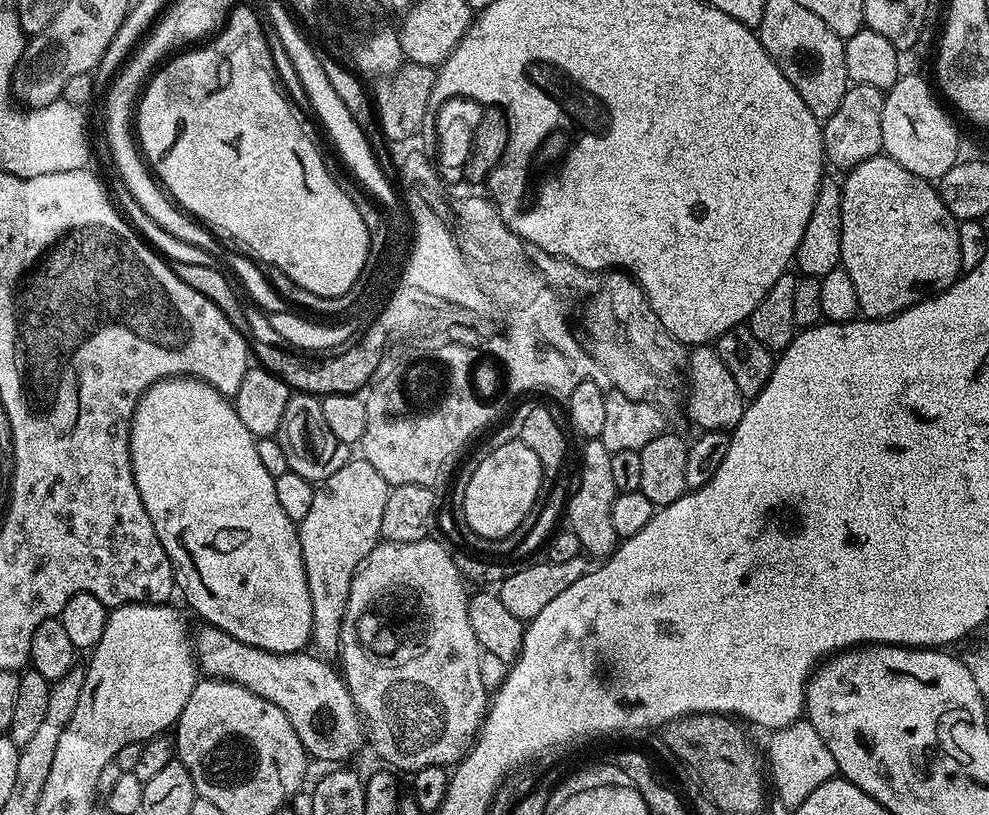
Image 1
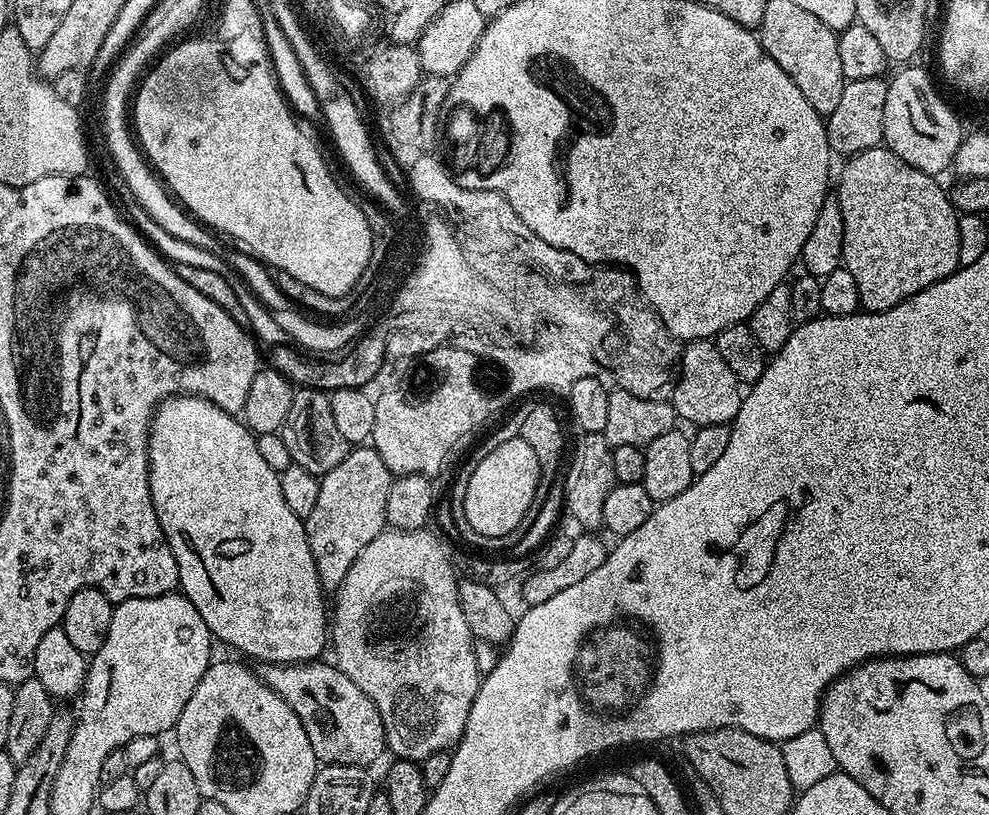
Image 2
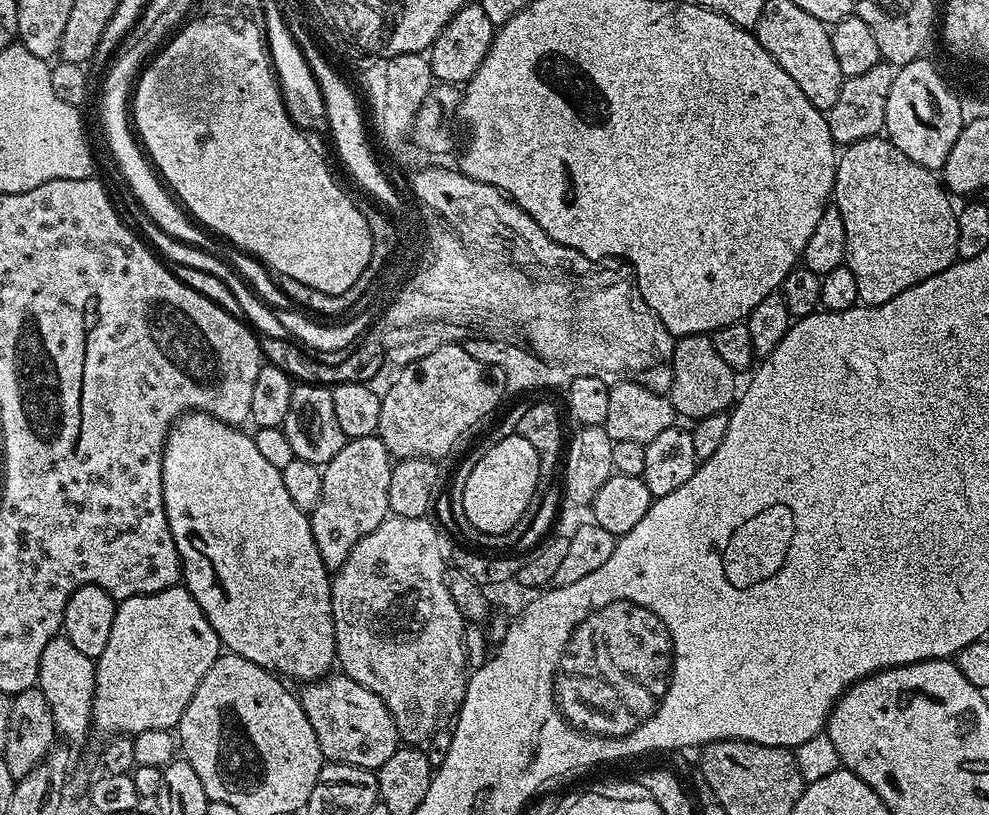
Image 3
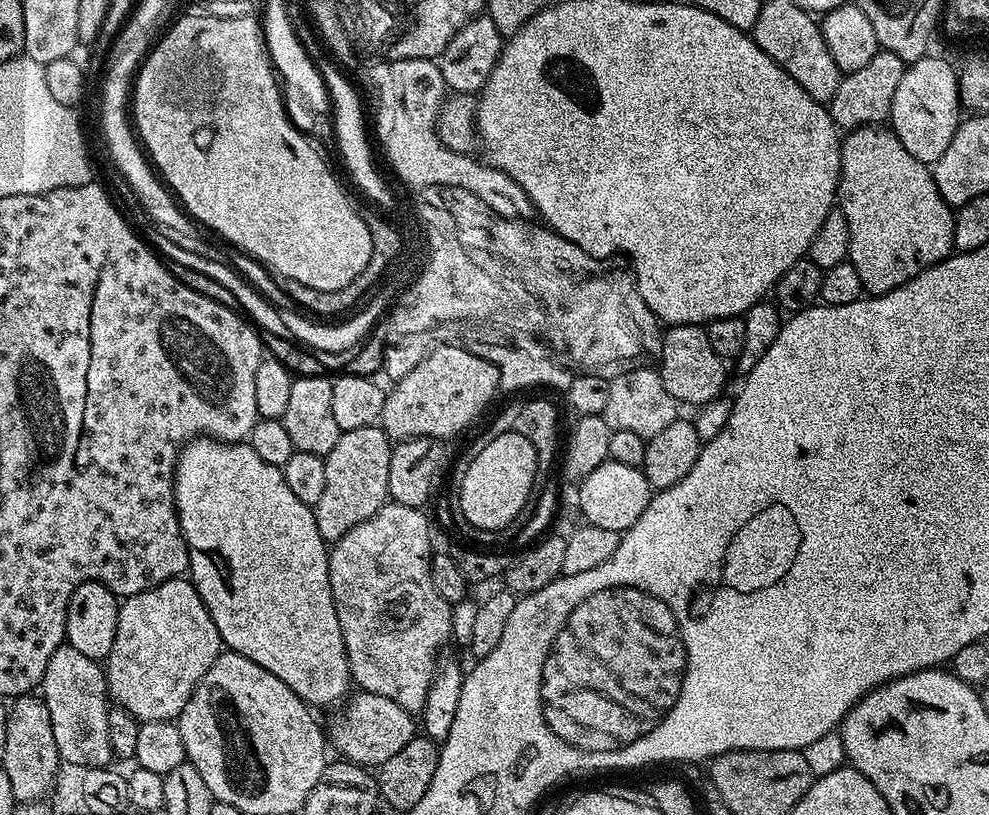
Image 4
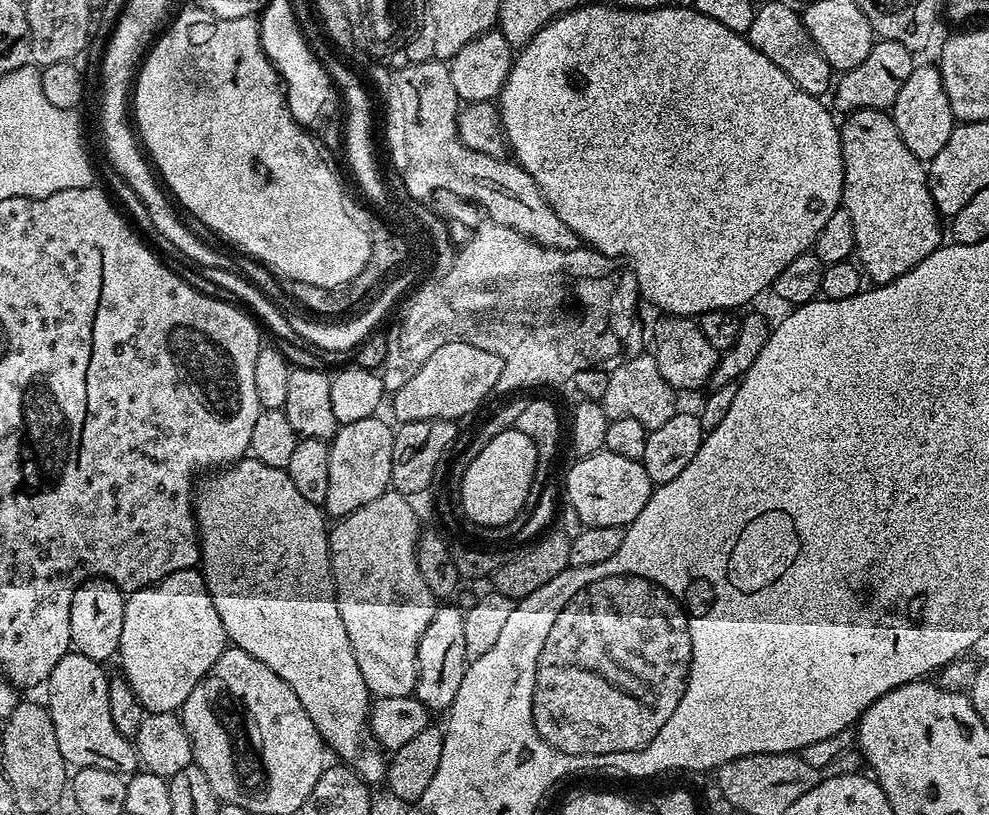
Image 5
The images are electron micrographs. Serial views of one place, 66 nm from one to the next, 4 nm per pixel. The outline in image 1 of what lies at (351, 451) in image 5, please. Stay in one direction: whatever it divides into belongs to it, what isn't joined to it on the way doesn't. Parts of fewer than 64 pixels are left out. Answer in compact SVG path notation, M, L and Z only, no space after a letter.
M353 458L342 466L342 470L319 481L310 511L306 518L298 521L306 586L310 586L312 603L310 644L325 657L335 657L340 651L340 627L350 594L350 582L364 559L381 543L382 510L386 510L389 491L390 485L374 466L370 466L370 462Z

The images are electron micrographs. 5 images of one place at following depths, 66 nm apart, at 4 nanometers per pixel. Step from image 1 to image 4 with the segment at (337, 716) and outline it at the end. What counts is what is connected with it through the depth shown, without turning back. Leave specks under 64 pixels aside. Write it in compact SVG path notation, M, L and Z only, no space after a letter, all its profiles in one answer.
M363 690L357 693L356 697L353 695L343 705L344 717L340 724L327 725L326 736L331 747L333 744L345 761L363 766L379 766L386 762L386 758L394 758L394 754L398 754L406 742L418 735L418 720L413 713L398 706L398 702L390 702L390 698Z

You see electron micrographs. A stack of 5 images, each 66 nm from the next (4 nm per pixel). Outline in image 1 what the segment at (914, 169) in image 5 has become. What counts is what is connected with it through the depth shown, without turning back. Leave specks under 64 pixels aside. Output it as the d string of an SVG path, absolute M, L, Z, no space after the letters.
M883 154L854 166L842 180L842 250L840 263L854 281L860 316L869 320L886 320L910 306L937 296L960 279L962 269L958 254L958 221L946 210L937 185L918 174L910 174L906 166L898 166L894 158Z

